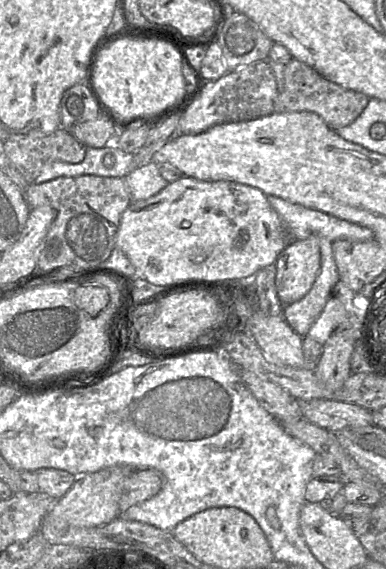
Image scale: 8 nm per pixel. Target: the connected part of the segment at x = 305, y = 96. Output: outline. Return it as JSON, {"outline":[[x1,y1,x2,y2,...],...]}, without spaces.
{"outline":[[292,58,284,66,283,90,279,91,275,99,273,113,313,112,336,130,356,120,365,109,369,99,363,93,345,89,329,81,307,64]]}

